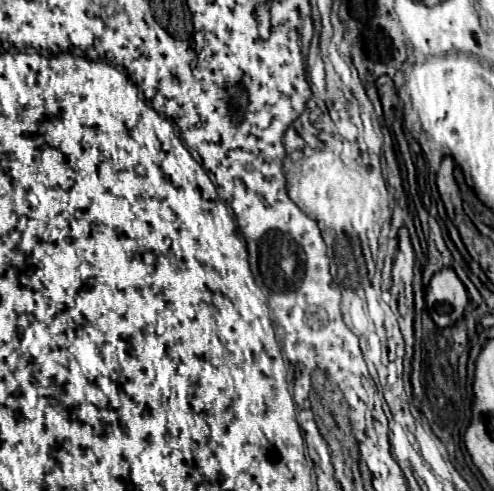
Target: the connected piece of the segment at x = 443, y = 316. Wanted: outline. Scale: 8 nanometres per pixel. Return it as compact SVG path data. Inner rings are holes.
M452 268L436 272L426 288L426 308L436 326L452 326L468 306L468 292Z

